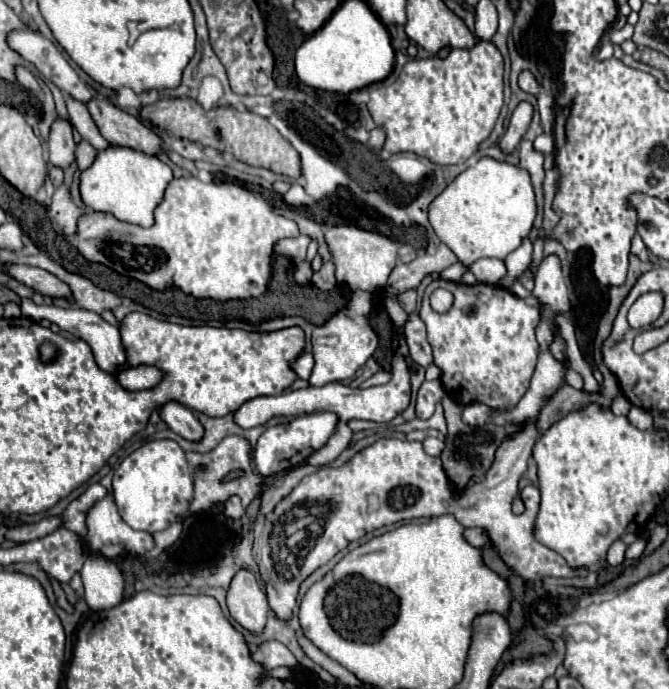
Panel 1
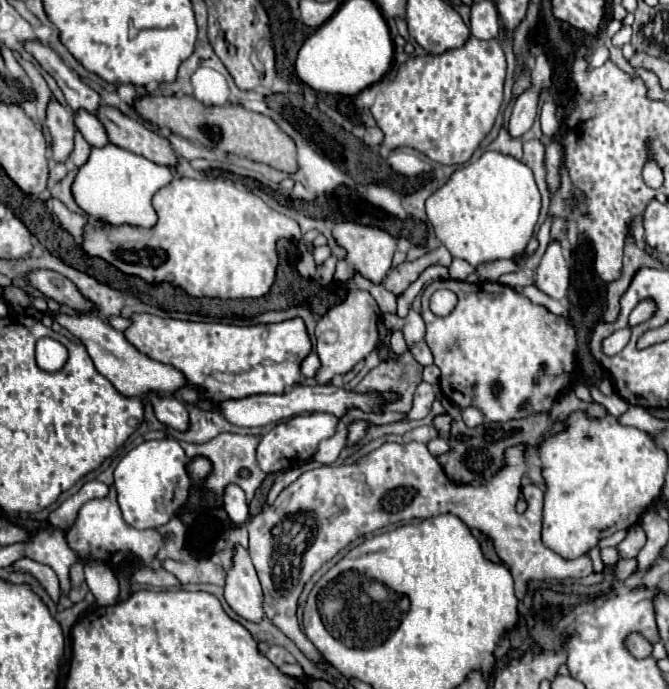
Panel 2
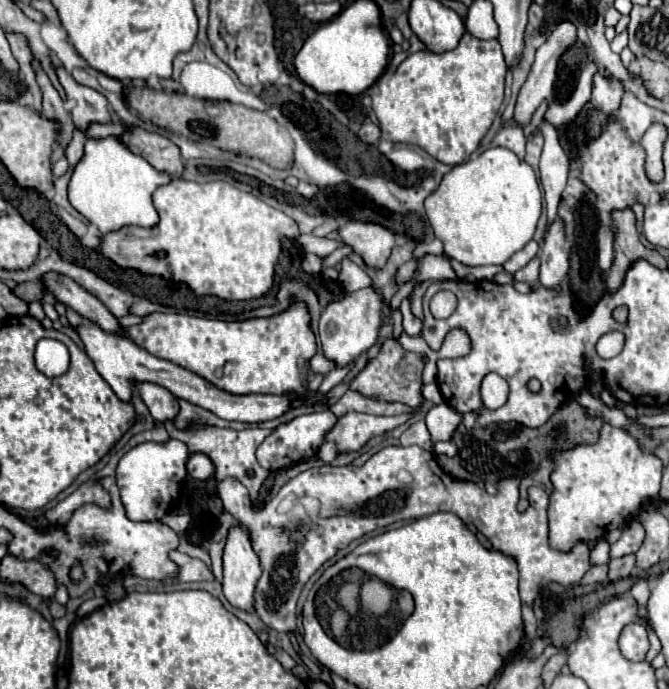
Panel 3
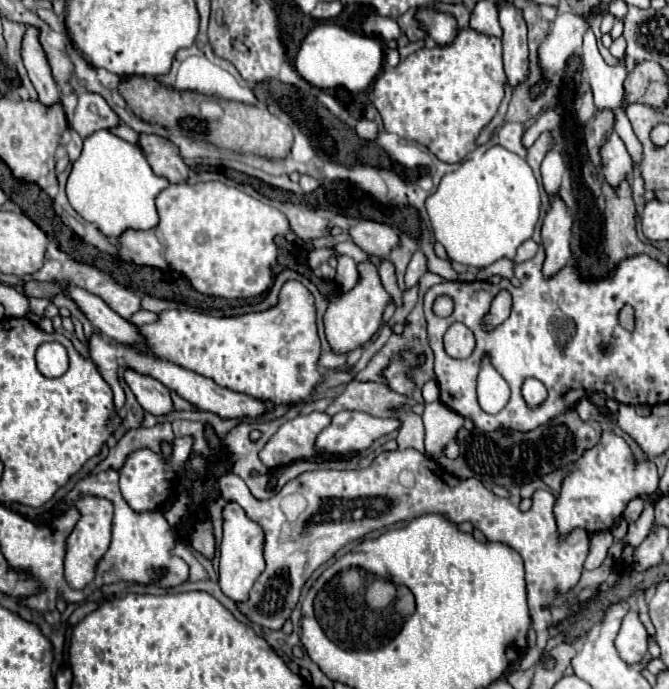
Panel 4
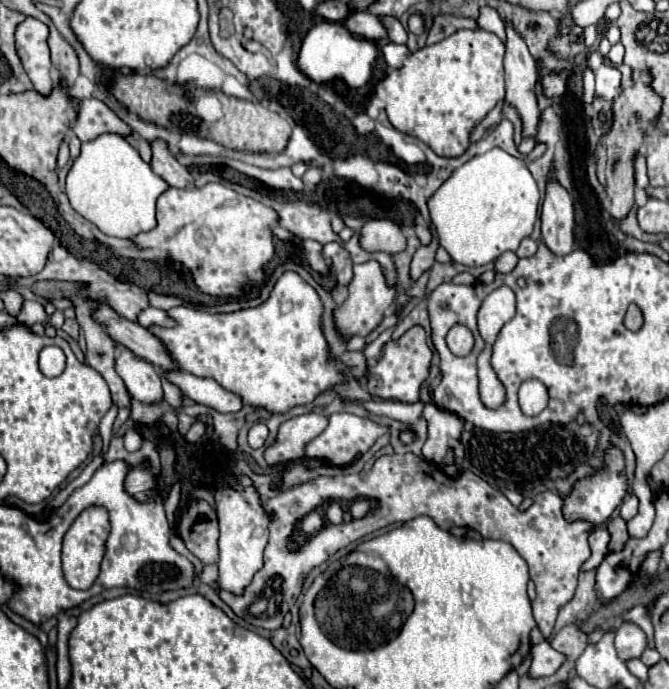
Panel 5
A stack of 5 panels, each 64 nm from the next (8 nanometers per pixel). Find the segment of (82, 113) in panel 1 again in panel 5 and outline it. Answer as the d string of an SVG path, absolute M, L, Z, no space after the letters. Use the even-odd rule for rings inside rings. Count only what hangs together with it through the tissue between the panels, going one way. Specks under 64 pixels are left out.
M132 132L132 134L128 134L128 136L124 136L138 152L140 152L140 156L146 160L146 162L150 162L150 158L152 158L152 150L150 150L150 144L138 134L138 132Z

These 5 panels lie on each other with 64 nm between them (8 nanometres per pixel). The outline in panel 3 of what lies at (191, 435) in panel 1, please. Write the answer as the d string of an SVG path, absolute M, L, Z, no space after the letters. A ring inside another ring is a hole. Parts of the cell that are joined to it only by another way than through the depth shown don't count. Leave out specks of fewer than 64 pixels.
M140 384L140 388L136 390L146 402L150 414L158 422L174 420L178 416L180 406L178 406L178 398L172 396L172 392L164 392L164 388L156 388L156 384Z

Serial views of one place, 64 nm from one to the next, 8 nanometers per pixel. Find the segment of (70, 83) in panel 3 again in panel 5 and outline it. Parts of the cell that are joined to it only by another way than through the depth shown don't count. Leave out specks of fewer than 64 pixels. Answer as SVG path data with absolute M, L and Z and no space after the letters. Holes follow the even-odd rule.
M84 98L80 102L76 122L72 126L74 134L84 142L92 140L104 132L114 132L114 134L130 134L130 126L124 124L102 100L98 98Z

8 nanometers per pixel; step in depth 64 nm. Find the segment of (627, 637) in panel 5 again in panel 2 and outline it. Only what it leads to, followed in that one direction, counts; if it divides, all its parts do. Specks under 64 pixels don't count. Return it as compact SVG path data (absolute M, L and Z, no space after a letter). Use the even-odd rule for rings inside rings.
M632 634L630 638L628 638L628 648L630 648L630 652L636 656L636 658L646 658L648 654L650 654L650 642L644 638L644 636L640 636L640 634Z

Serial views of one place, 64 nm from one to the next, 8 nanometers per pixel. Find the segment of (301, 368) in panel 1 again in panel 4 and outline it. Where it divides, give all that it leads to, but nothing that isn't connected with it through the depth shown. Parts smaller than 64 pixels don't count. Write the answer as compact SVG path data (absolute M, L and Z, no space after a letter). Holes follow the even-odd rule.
M322 350L320 360L318 360L318 366L320 366L320 368L334 370L334 368L338 368L338 366L344 364L344 362L346 362L346 356L336 356L336 354L332 354L332 350Z

